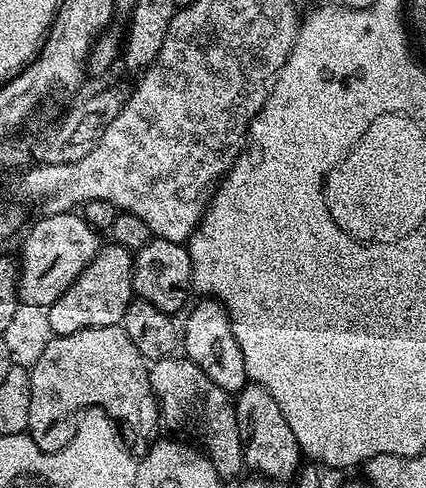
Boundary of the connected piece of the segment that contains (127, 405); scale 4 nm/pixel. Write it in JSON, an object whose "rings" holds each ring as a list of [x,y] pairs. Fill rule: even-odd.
{"rings":[[[122,324],[110,325],[109,327],[93,327],[85,331],[75,331],[73,335],[54,336],[45,351],[42,352],[41,357],[37,359],[35,365],[29,369],[31,375],[31,402],[29,403],[29,423],[27,424],[27,433],[39,444],[40,449],[47,451],[52,448],[51,445],[51,428],[54,427],[58,421],[63,421],[71,413],[71,393],[83,393],[83,405],[87,407],[94,407],[96,409],[103,409],[112,421],[115,422],[128,450],[136,455],[142,455],[155,444],[157,434],[155,428],[160,428],[161,418],[159,416],[159,402],[155,400],[155,392],[151,389],[149,383],[149,362],[147,358],[141,355],[141,351],[137,351],[137,347],[133,347],[133,339],[129,339],[129,335],[125,335]]]}

